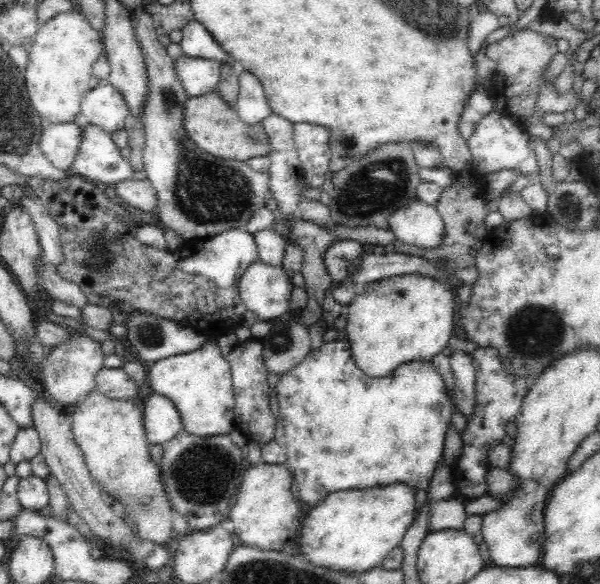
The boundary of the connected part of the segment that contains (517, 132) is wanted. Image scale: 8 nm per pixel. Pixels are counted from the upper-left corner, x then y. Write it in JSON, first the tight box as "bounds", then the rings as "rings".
{"bounds":[466,110,540,182],"rings":[[[496,110],[486,116],[480,116],[478,122],[474,124],[472,135],[466,140],[472,155],[470,169],[485,176],[490,172],[510,169],[520,172],[522,176],[530,177],[531,182],[540,182],[538,159],[536,159],[535,151],[532,151],[528,145],[531,137],[527,129],[516,126],[514,121],[502,116]]]}

